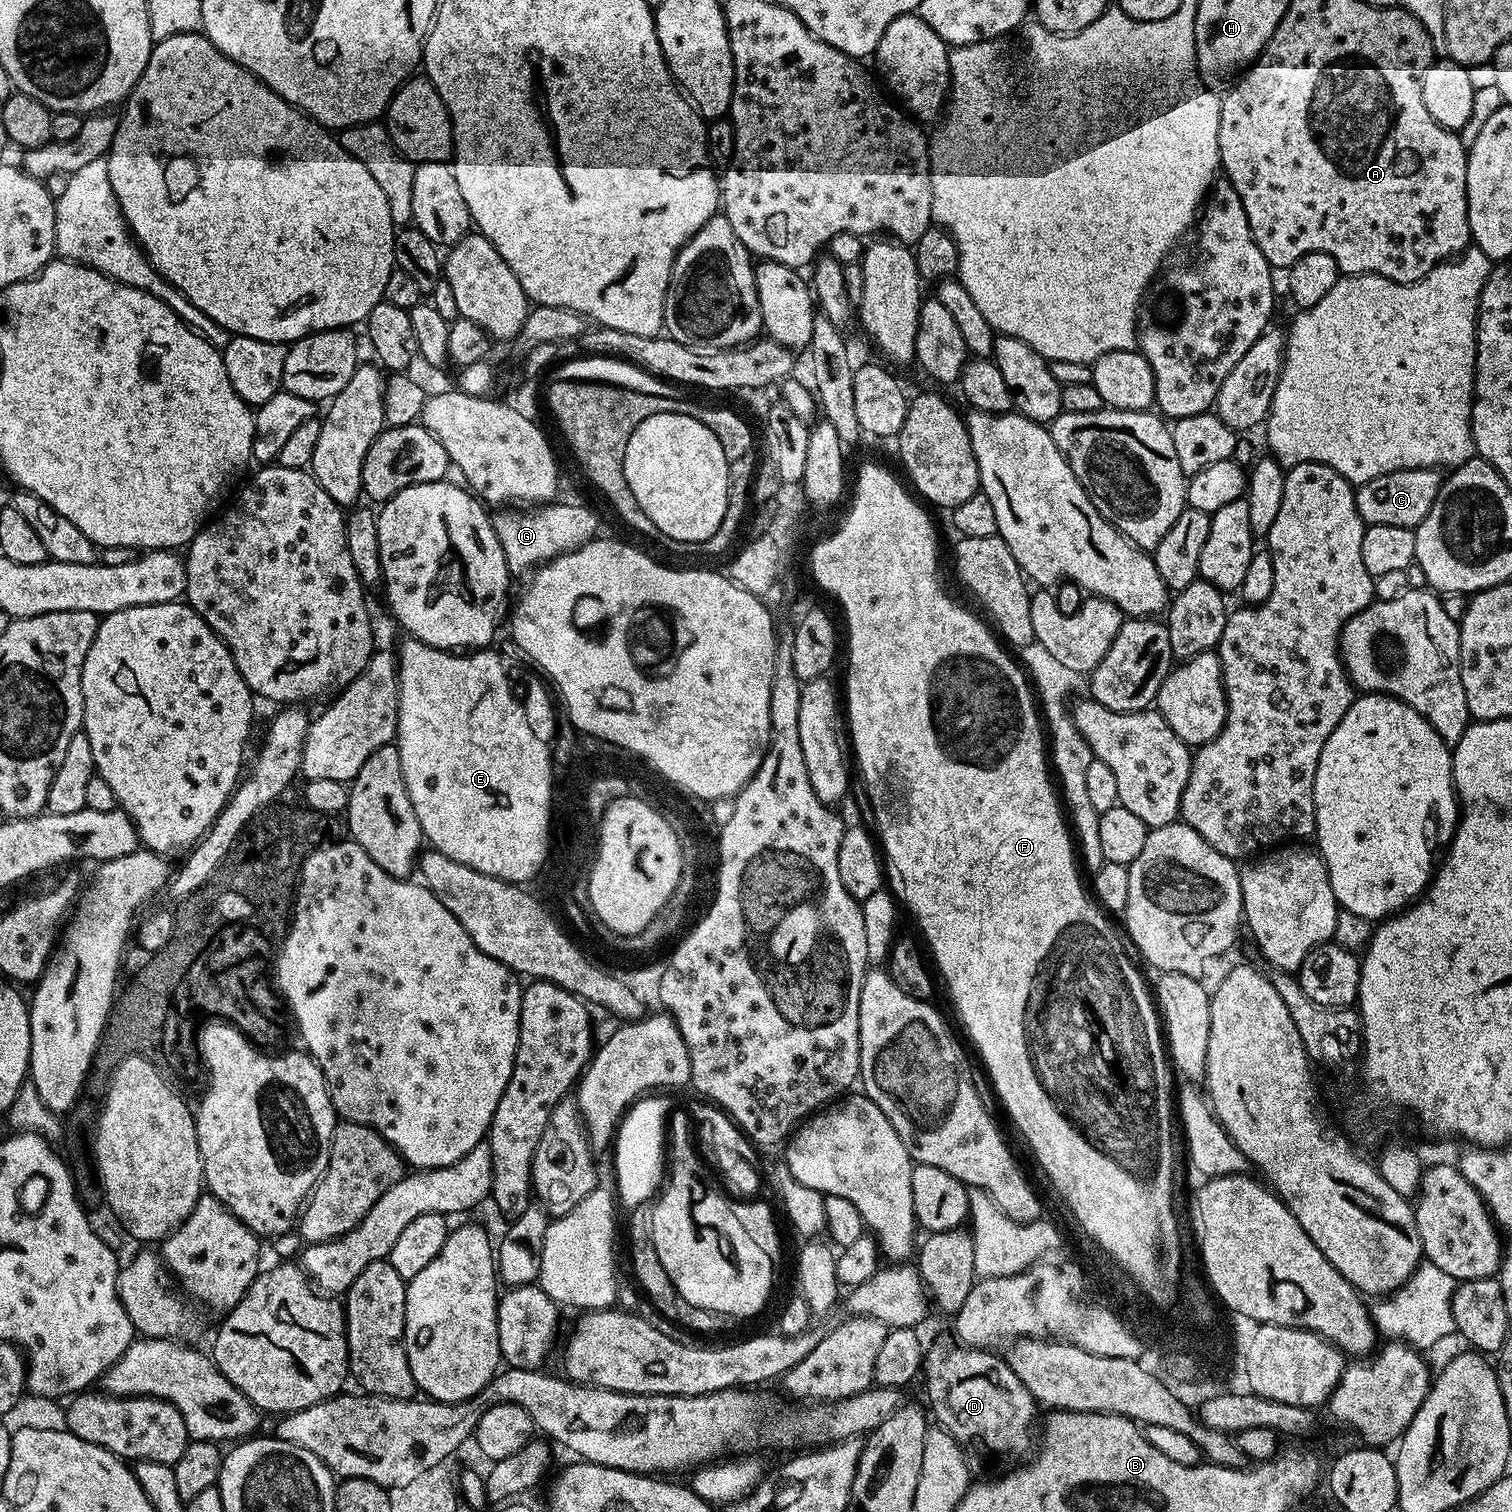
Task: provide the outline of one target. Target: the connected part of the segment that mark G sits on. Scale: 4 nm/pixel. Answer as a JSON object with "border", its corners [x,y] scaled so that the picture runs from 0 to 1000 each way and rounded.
{"border":[[[369,331],[351,337],[336,335],[325,341],[325,350],[329,353],[329,358],[335,366],[337,379],[339,382],[349,382],[358,373],[372,366],[378,365],[395,355],[397,347],[395,340],[389,335],[376,333]]]}

